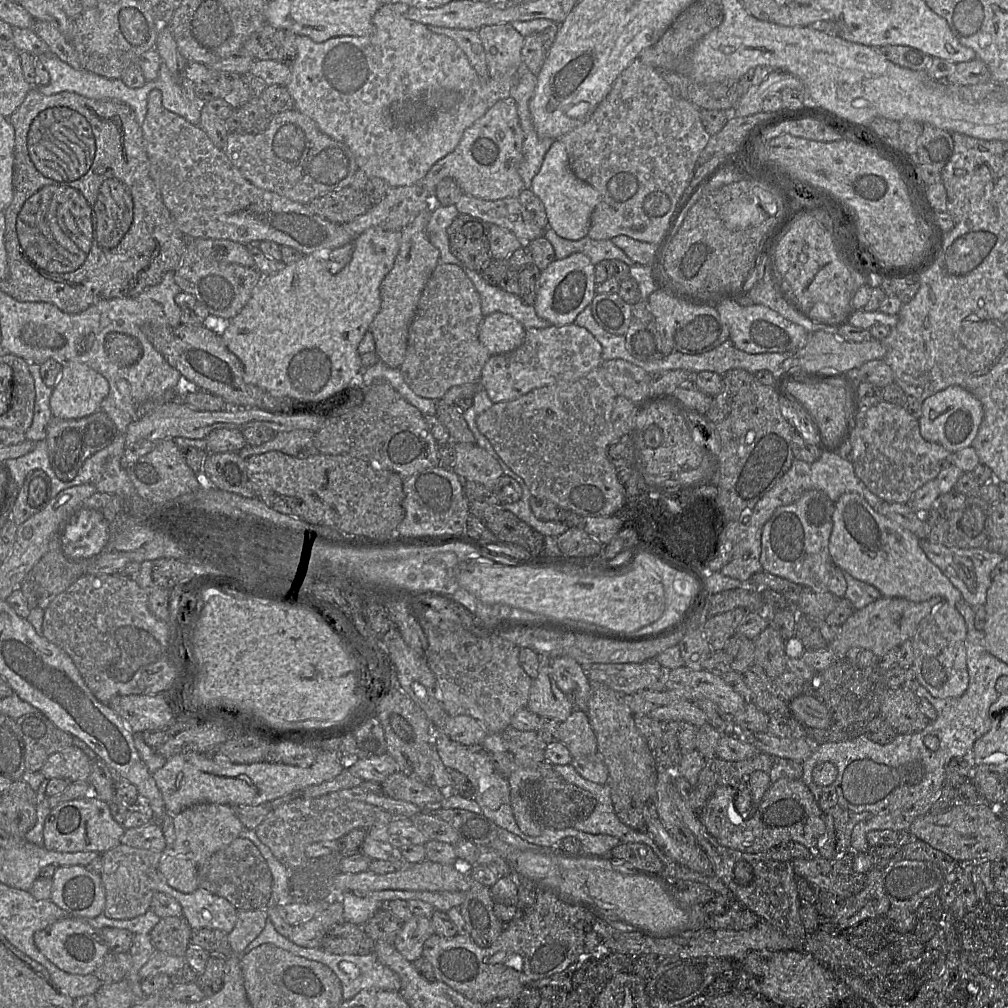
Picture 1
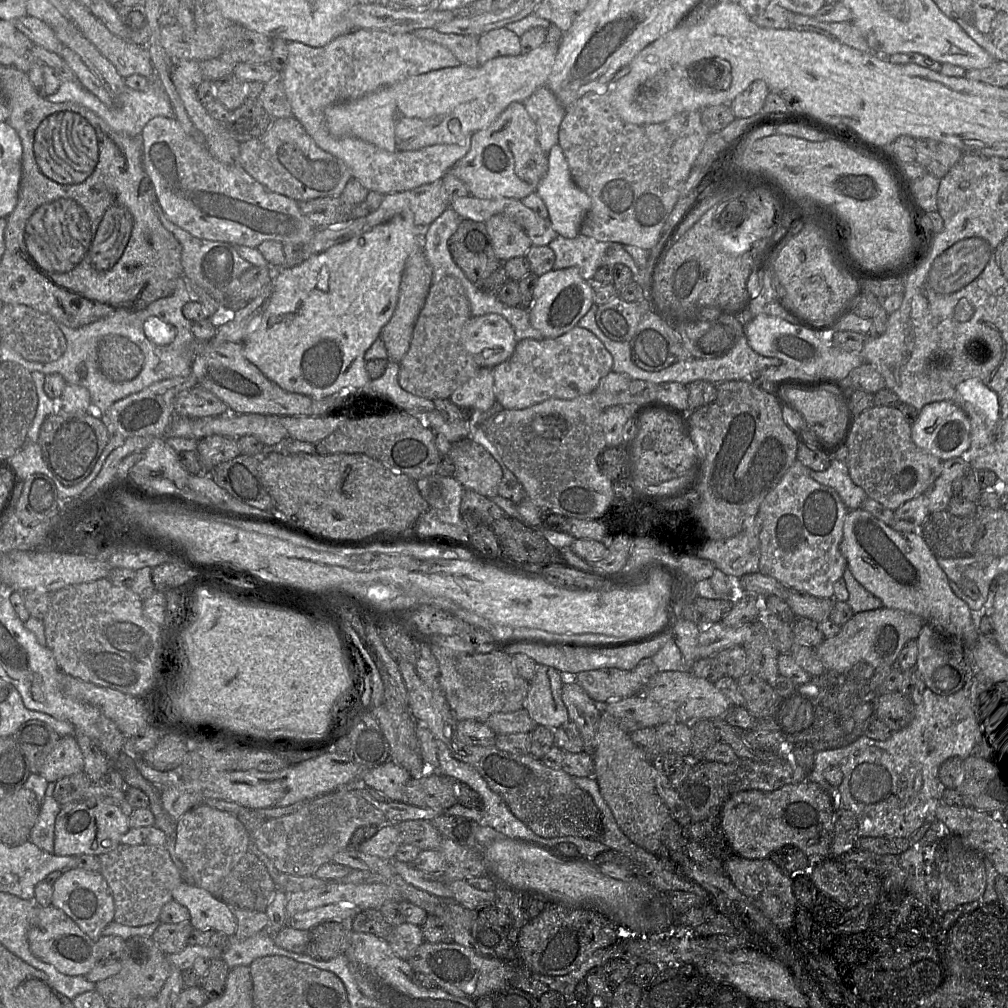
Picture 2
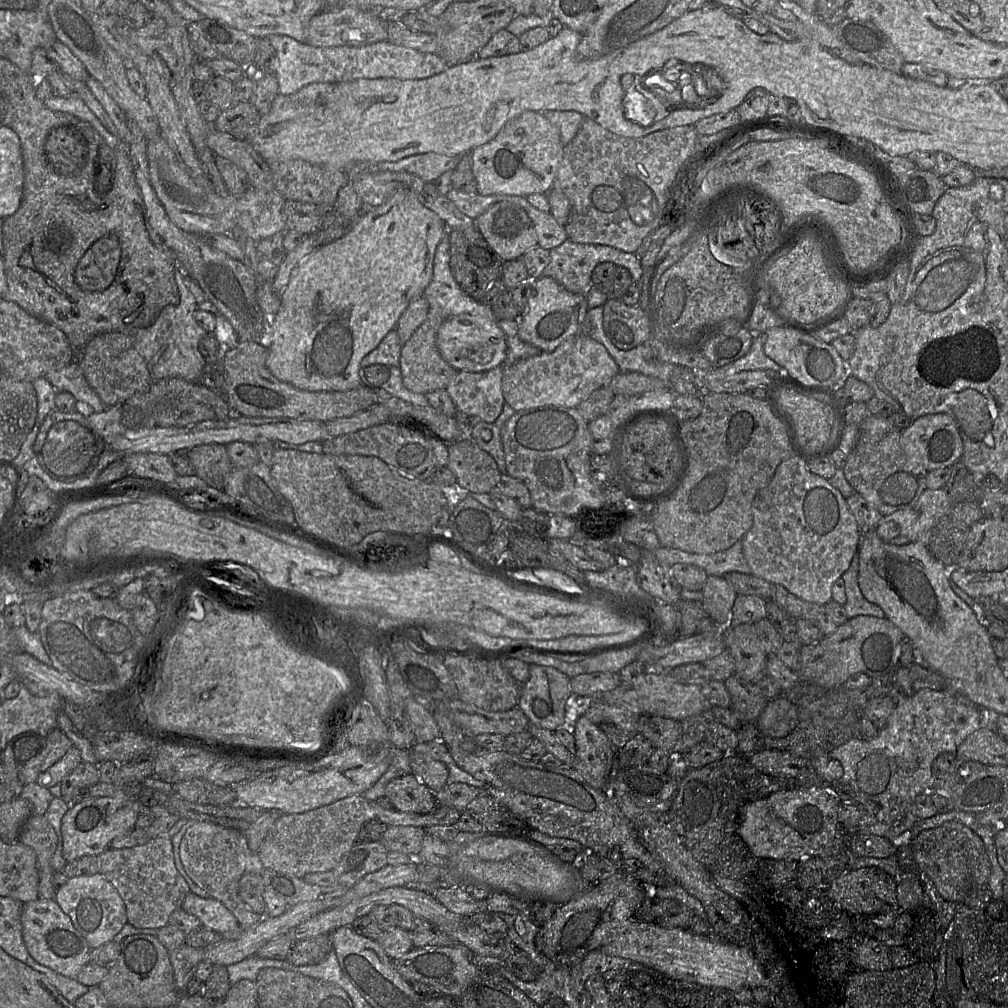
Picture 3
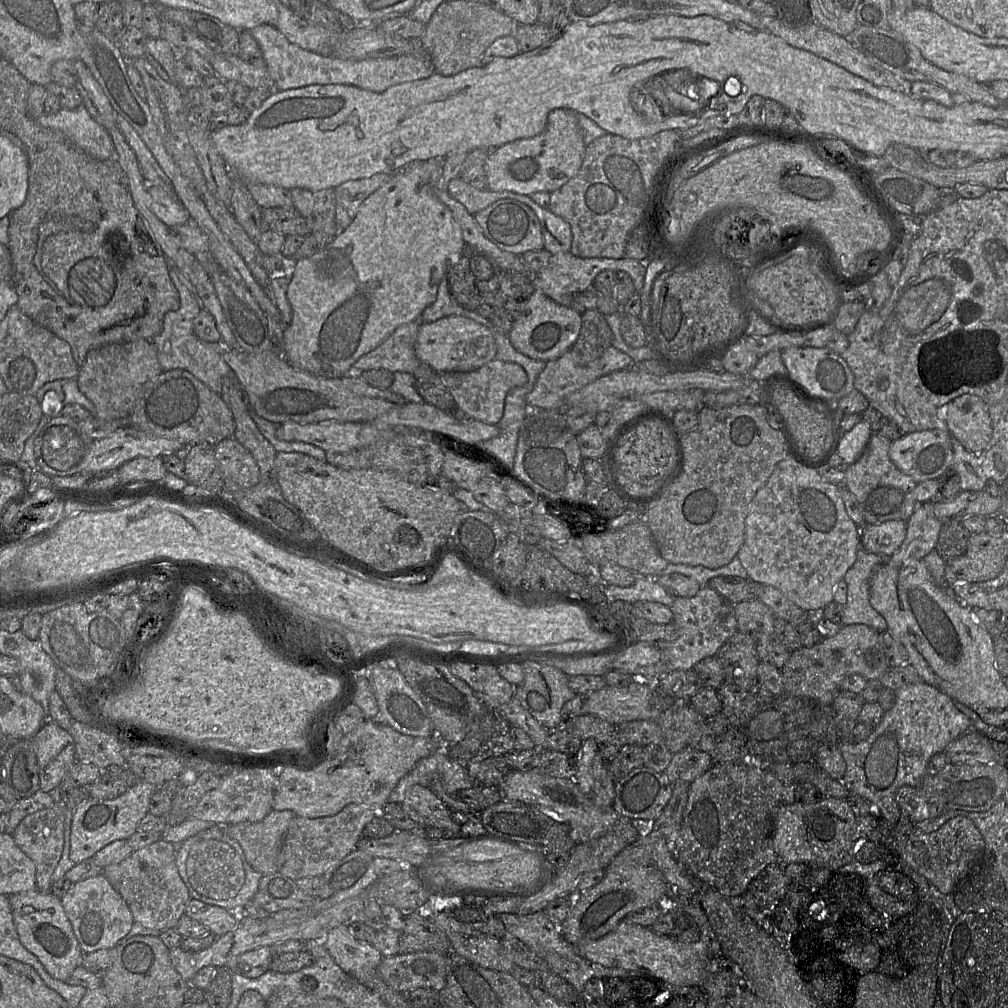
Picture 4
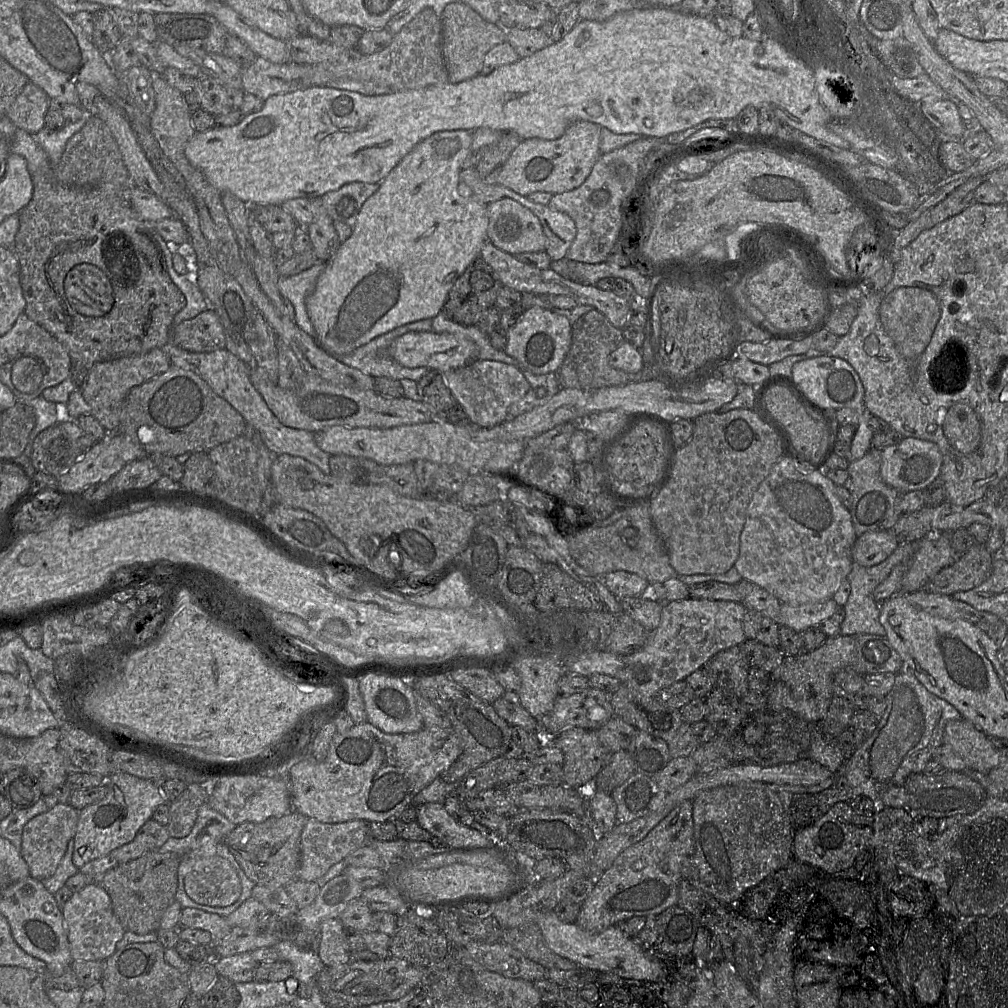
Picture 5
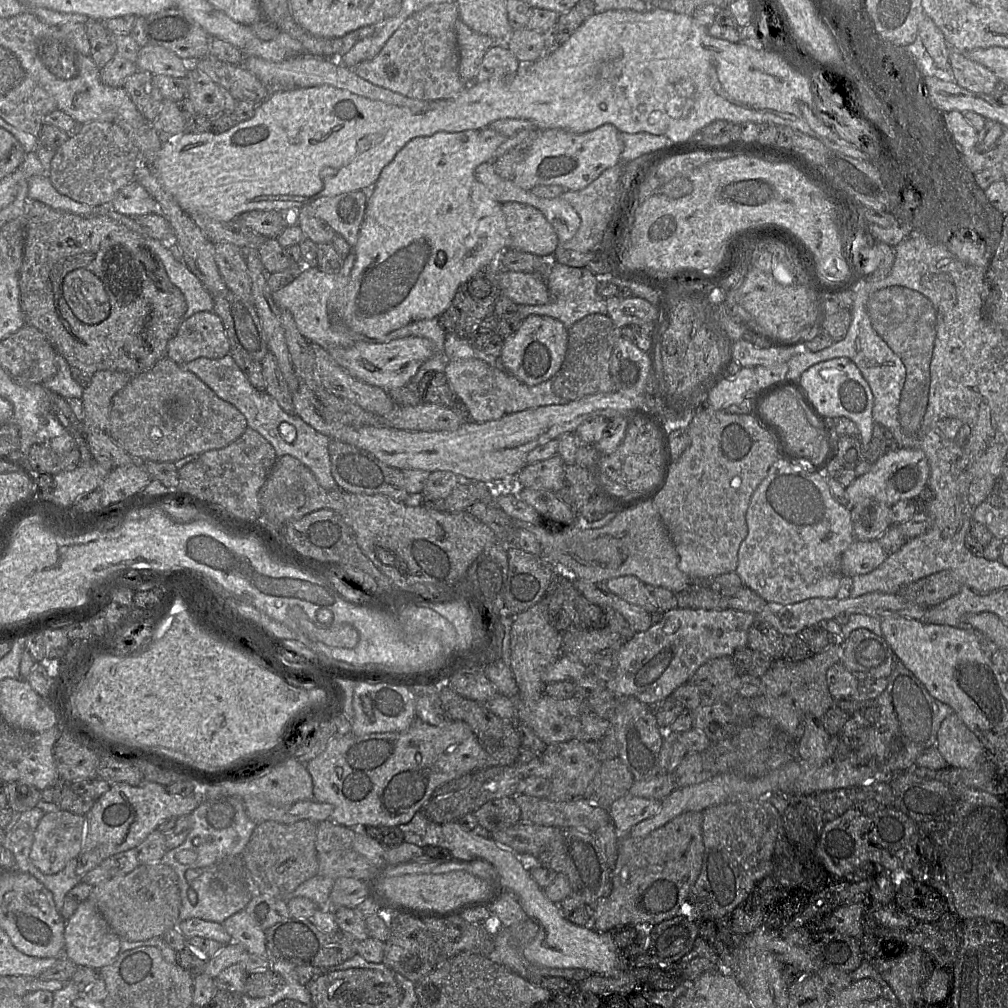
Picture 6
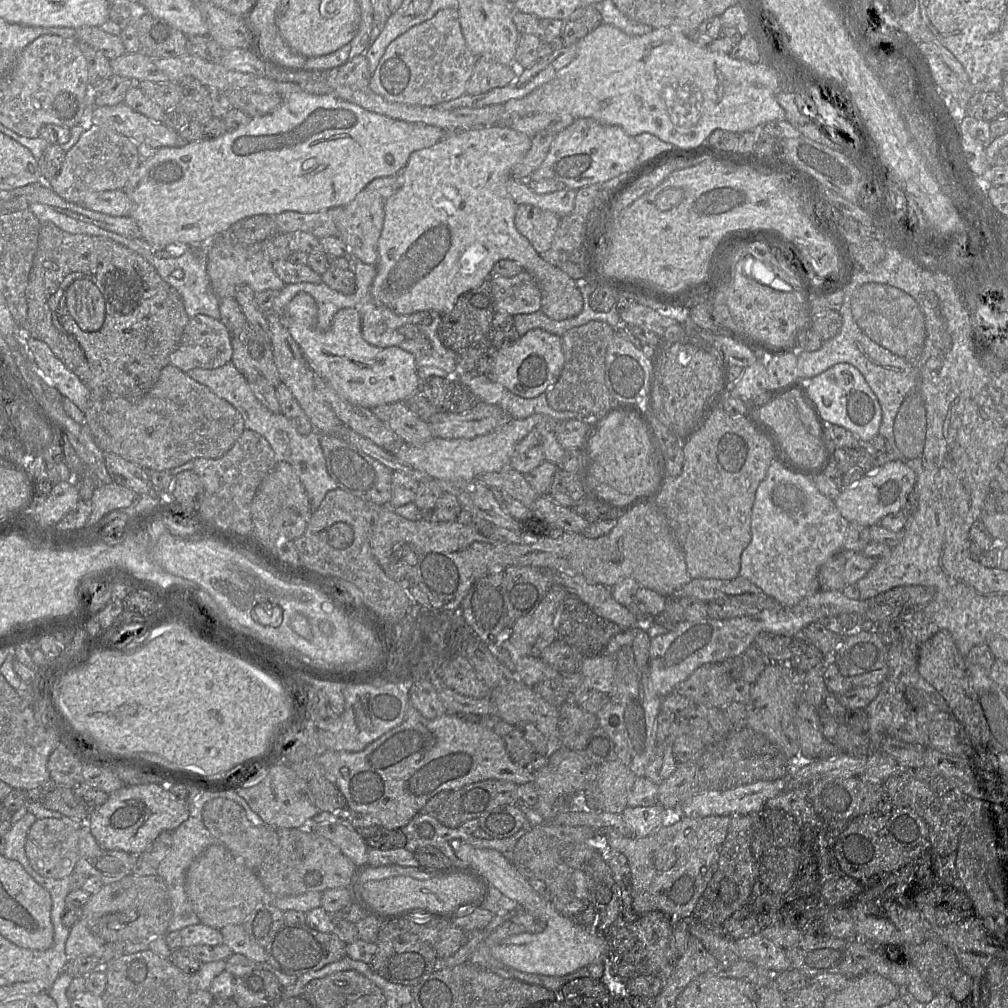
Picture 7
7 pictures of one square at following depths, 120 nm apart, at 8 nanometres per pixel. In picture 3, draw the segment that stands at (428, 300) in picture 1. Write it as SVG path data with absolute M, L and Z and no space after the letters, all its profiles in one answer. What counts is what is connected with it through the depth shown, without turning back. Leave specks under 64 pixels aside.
M428 306L425 321L411 335L410 339L402 345L398 367L401 371L403 385L411 392L426 394L436 389L446 389L458 372L441 357L436 345L437 332L444 320L437 310L432 310Z

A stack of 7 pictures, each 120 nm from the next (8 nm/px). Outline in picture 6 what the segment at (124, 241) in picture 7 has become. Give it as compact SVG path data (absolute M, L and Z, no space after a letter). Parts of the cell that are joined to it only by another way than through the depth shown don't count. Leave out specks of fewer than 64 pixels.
M147 238L146 243L159 256L171 283L184 295L186 300L184 318L189 318L200 311L213 311L213 295L190 271L184 261L177 261L173 258L170 246L163 243L161 240L152 238Z

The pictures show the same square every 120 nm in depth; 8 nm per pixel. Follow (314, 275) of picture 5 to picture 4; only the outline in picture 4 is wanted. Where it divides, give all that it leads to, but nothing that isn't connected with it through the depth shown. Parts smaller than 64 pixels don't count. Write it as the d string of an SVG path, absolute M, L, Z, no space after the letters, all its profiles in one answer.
M283 256L283 267L270 275L268 295L276 305L284 325L291 322L292 309L287 300L286 292L295 270L296 259Z

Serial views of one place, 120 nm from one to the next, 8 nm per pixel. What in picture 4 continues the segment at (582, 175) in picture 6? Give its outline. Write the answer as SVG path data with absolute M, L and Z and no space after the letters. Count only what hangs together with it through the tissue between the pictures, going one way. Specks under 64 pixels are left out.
M554 109L549 113L546 129L541 134L492 149L485 163L488 189L529 196L536 192L551 193L576 176L582 166L587 146L577 113L571 109Z

